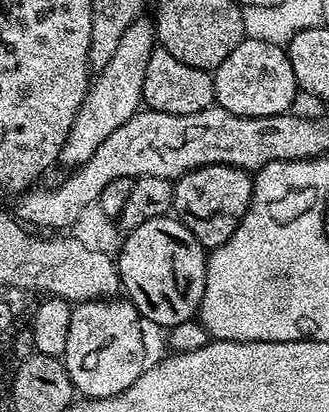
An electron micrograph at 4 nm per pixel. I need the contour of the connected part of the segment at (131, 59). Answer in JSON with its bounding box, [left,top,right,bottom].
[58,19,156,170]

